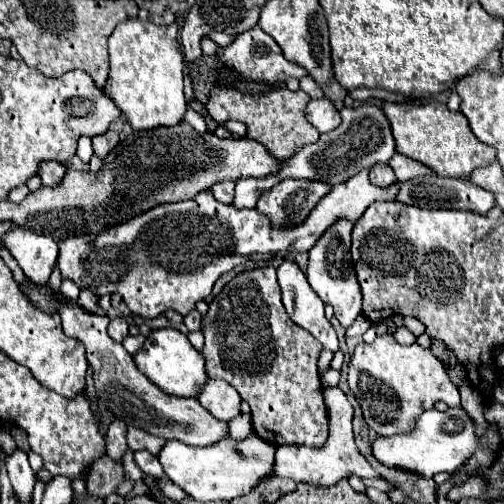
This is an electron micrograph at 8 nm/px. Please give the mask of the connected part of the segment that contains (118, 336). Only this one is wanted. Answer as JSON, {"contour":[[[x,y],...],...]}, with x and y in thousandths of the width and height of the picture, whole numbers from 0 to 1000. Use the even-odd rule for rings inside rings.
{"contour":[[[228,631],[228,635],[220,635],[220,651],[216,651],[216,659],[220,659],[220,671],[224,671],[228,679],[244,679],[244,675],[256,667],[252,639],[248,639],[244,631]]]}

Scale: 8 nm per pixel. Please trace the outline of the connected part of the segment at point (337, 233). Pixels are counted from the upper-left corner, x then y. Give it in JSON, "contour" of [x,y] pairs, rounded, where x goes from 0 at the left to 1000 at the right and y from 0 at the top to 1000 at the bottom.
{"contour":[[[673,437],[673,444],[665,444],[665,452],[653,452],[633,480],[625,484],[625,492],[613,496],[613,528],[609,528],[609,560],[617,563],[617,571],[625,575],[625,583],[645,599],[657,603],[665,615],[665,631],[677,639],[681,651],[692,651],[708,627],[716,627],[720,619],[720,587],[716,587],[716,571],[712,571],[712,556],[700,532],[700,516],[696,516],[696,444],[688,444],[688,437]]]}

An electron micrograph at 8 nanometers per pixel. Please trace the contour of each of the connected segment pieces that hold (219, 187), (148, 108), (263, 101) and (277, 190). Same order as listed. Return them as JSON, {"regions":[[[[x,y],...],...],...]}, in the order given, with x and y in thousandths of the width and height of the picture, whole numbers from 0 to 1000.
{"regions":[[[[431,361],[419,369],[427,397],[435,397],[438,405],[458,405],[462,377],[466,377],[466,361]]],[[[276,36],[248,40],[216,71],[216,111],[220,139],[208,183],[216,183],[268,258],[359,242],[371,206],[363,190],[363,111],[351,91],[347,48],[304,48]]],[[[565,171],[538,179],[534,187],[478,187],[474,179],[446,179],[446,175],[423,175],[419,198],[411,202],[411,222],[423,238],[446,242],[446,238],[474,238],[490,250],[490,274],[518,282],[542,310],[581,310],[589,298],[597,298],[609,286],[621,286],[633,278],[633,262],[617,254],[617,246],[605,234],[605,214],[613,206],[613,187],[601,179],[577,183]]],[[[565,353],[514,389],[510,417],[534,433],[542,452],[581,452],[601,444],[653,381],[657,369],[645,361]]]]}

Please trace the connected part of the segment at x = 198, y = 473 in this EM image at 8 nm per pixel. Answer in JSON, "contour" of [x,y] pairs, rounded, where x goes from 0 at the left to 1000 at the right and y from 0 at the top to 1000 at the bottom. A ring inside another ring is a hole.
{"contour":[[[498,861],[482,877],[442,873],[442,881],[427,881],[423,889],[379,889],[355,873],[335,873],[312,909],[339,956],[367,972],[383,992],[458,992],[490,980],[518,952],[534,948],[546,917],[546,885],[530,881],[510,861]]]}

